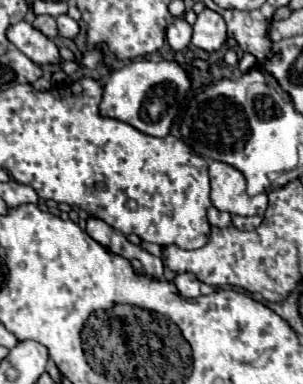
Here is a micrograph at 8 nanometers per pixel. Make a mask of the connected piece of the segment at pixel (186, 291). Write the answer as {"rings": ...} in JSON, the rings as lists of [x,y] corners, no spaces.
{"rings":[[[192,273],[176,275],[176,279],[172,283],[176,285],[176,289],[180,291],[182,297],[198,297],[200,295],[200,281]]]}

